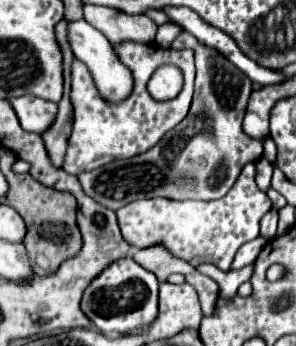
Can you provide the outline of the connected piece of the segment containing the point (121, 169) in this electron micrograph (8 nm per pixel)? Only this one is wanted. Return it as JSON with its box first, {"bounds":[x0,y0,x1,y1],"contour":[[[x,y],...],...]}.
{"bounds":[77,31,263,211],"contour":[[[181,31],[181,35],[173,41],[173,49],[193,49],[195,53],[195,67],[197,67],[197,77],[195,77],[195,95],[193,103],[189,109],[189,115],[175,127],[171,129],[153,149],[135,155],[131,159],[123,161],[113,161],[103,165],[101,169],[89,171],[89,173],[79,173],[77,179],[83,187],[83,191],[93,197],[97,203],[103,207],[115,211],[121,209],[123,205],[135,201],[135,199],[149,199],[149,197],[165,197],[165,199],[221,199],[227,189],[235,183],[239,171],[243,169],[245,163],[257,161],[263,155],[263,145],[259,139],[249,137],[241,129],[241,121],[245,115],[245,105],[249,99],[251,83],[249,77],[245,77],[227,57],[223,57],[217,49],[211,49],[207,45],[201,45],[189,31]]]}

